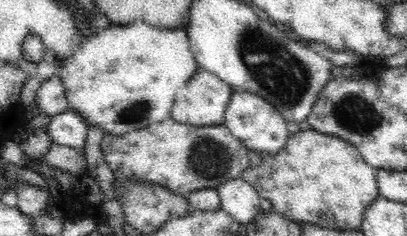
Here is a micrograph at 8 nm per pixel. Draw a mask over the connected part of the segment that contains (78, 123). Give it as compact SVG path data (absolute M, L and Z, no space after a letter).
M72 109L51 116L46 128L54 139L55 145L83 150L88 133L87 123Z

